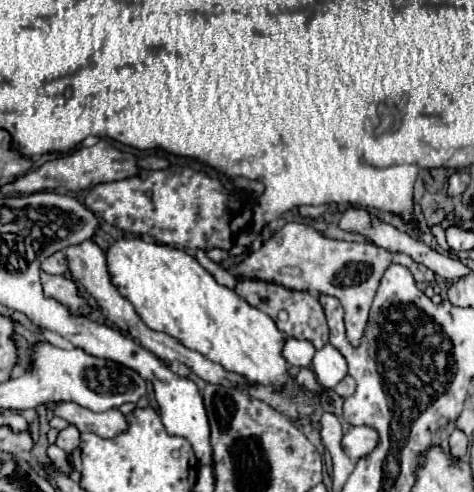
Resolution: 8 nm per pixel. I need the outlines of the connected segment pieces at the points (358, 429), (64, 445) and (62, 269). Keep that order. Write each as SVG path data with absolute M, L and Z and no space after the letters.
M352 426L342 438L342 448L352 460L370 454L376 444L378 444L378 434L374 428L368 426Z
M68 426L66 430L62 430L58 434L58 440L56 440L56 446L62 448L66 454L70 454L72 450L76 450L80 445L80 432L74 428L74 426Z
M54 252L42 262L42 270L48 274L66 274L68 272L68 262L64 252Z

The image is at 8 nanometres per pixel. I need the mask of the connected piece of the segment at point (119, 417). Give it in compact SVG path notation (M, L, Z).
M62 402L56 406L54 412L56 416L74 424L80 432L94 432L100 438L112 438L128 430L126 416L116 408L106 410L106 412L92 412L74 402Z

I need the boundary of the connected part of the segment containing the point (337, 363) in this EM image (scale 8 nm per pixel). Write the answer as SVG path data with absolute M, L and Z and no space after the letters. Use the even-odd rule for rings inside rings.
M326 344L322 350L314 354L312 370L316 372L318 382L324 388L334 388L348 374L348 364L332 344Z

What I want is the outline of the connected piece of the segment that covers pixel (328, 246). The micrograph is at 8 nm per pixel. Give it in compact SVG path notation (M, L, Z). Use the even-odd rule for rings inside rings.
M288 222L280 232L276 232L258 252L252 252L244 262L234 266L230 272L236 278L258 278L276 282L290 290L308 290L308 292L320 292L336 296L346 312L346 324L350 326L348 340L358 346L366 322L368 312L374 300L374 294L378 290L378 284L392 264L406 266L416 282L434 282L436 274L414 262L404 252L388 252L386 248L380 248L372 242L346 242L346 240L334 240L326 238L318 230L314 230L310 224L298 224Z

